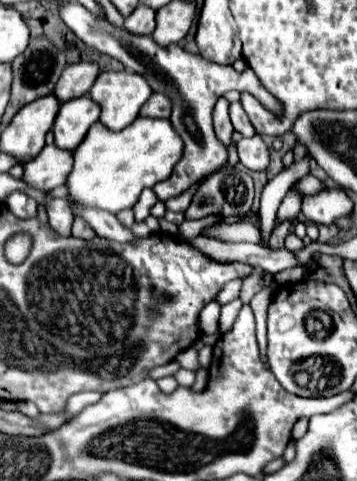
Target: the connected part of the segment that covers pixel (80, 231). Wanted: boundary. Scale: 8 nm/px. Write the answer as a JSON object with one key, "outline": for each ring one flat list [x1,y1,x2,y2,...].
{"outline":[[76,217,76,221,74,221,72,235,74,235,74,237,82,237,82,239,92,239,92,237,96,237,96,233,92,233,92,231,88,229,88,223,84,223,84,219,80,219,80,217]]}

